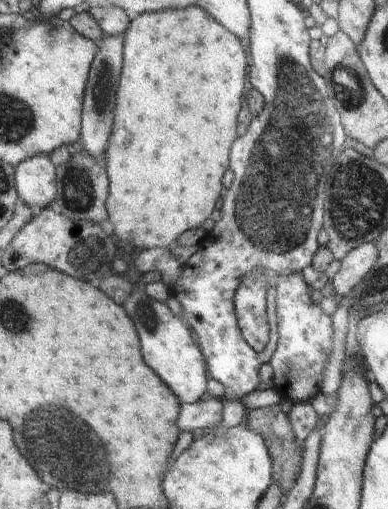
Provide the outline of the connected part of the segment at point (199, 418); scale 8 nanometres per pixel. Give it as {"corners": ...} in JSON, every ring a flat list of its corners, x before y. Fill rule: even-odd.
{"corners":[[208,397,203,401,181,405,181,413,177,418,177,427,180,432,197,431,205,427,216,427,222,420,224,399]]}

